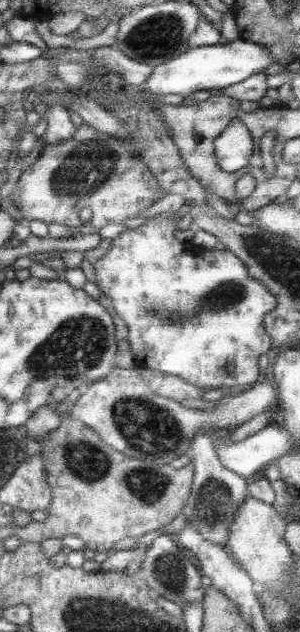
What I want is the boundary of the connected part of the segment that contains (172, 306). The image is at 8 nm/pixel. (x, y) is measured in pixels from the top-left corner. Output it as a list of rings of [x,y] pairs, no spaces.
[[[160,212],[134,221],[92,264],[93,283],[109,297],[113,314],[127,326],[126,343],[137,368],[173,375],[199,389],[255,384],[259,373],[257,358],[270,349],[262,320],[275,308],[275,297],[259,281],[249,277],[247,267],[233,253],[197,249],[177,236],[167,241],[167,223],[178,221],[181,213]]]

